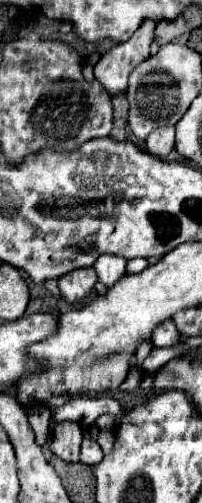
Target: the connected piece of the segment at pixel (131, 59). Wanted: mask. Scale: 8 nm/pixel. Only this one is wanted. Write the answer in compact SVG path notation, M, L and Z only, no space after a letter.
M145 18L145 24L141 24L141 28L127 42L121 42L105 52L95 64L95 78L111 96L125 92L131 70L149 58L155 28L157 24L151 18Z

